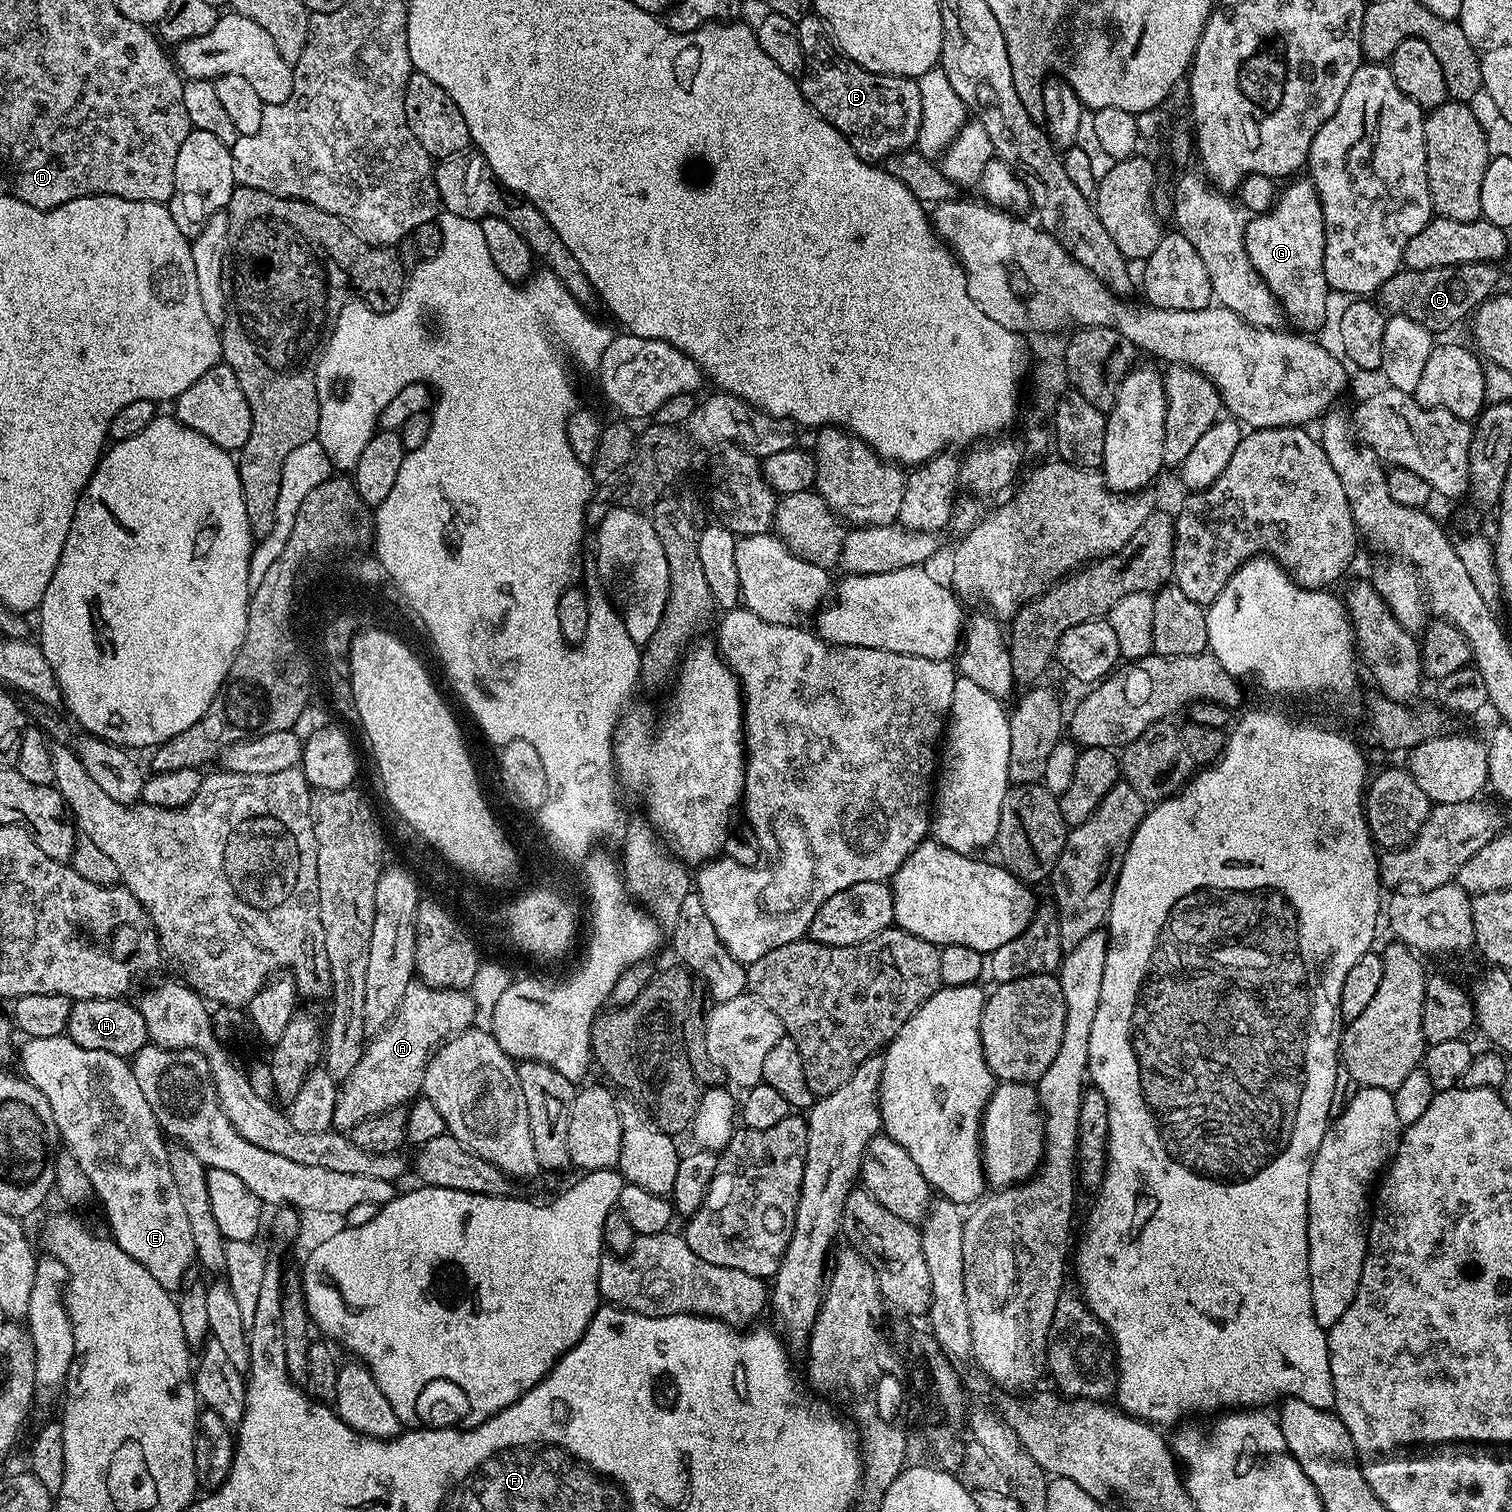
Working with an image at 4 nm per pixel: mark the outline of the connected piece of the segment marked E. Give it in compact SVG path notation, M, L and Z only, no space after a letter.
M66 1034L54 1038L28 1038L23 1042L25 1044L21 1048L19 1045L18 1048L18 1060L20 1056L20 1064L24 1067L23 1075L31 1084L38 1086L38 1090L42 1090L42 1094L46 1094L46 1102L50 1102L50 1110L54 1110L54 1122L60 1131L63 1147L70 1154L74 1154L74 1158L78 1158L78 1166L82 1166L82 1174L86 1174L86 1178L90 1178L90 1186L95 1199L98 1204L100 1200L105 1214L108 1215L108 1224L112 1227L111 1239L115 1240L119 1248L126 1250L126 1254L130 1254L130 1258L134 1258L142 1266L146 1266L146 1270L150 1274L154 1274L154 1282L158 1282L158 1286L162 1286L167 1292L175 1293L185 1283L184 1275L187 1274L188 1267L193 1266L196 1259L194 1240L191 1238L190 1225L186 1220L181 1199L178 1198L177 1187L174 1186L174 1177L168 1161L170 1148L169 1145L164 1145L166 1136L161 1132L160 1124L154 1118L154 1110L150 1110L150 1102L146 1102L146 1094L142 1094L142 1086L138 1086L138 1078L134 1078L131 1063L118 1054L106 1054L106 1050L86 1050L86 1046L78 1046L78 1042L74 1042Z

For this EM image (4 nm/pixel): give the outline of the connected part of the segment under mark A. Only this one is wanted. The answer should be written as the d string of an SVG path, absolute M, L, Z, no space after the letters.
M413 982L406 990L396 1011L396 1019L389 1022L381 1032L375 1033L367 1041L358 1066L343 1081L336 1097L331 1127L341 1133L351 1133L354 1126L365 1122L374 1115L380 1115L391 1108L399 1108L417 1099L424 1086L424 1071L428 1057L448 1039L449 1036L464 1031L473 1023L476 1016L476 1004L468 997L469 993L455 988L429 988L427 984Z

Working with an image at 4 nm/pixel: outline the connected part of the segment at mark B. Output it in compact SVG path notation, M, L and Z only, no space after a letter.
M808 12L797 21L797 28L799 30L799 41L802 47L803 66L804 70L798 80L798 90L803 94L805 103L812 108L813 113L817 116L826 118L828 124L835 126L840 133L852 138L852 148L855 151L857 157L860 160L864 160L868 163L879 163L883 159L894 152L907 151L910 147L913 147L916 143L918 130L921 124L921 94L918 91L916 80L913 77L907 76L890 76L890 75L878 75L877 72L867 71L865 68L858 66L847 58L843 58L837 54L835 47L831 44L828 37L826 26L822 19L816 13Z

